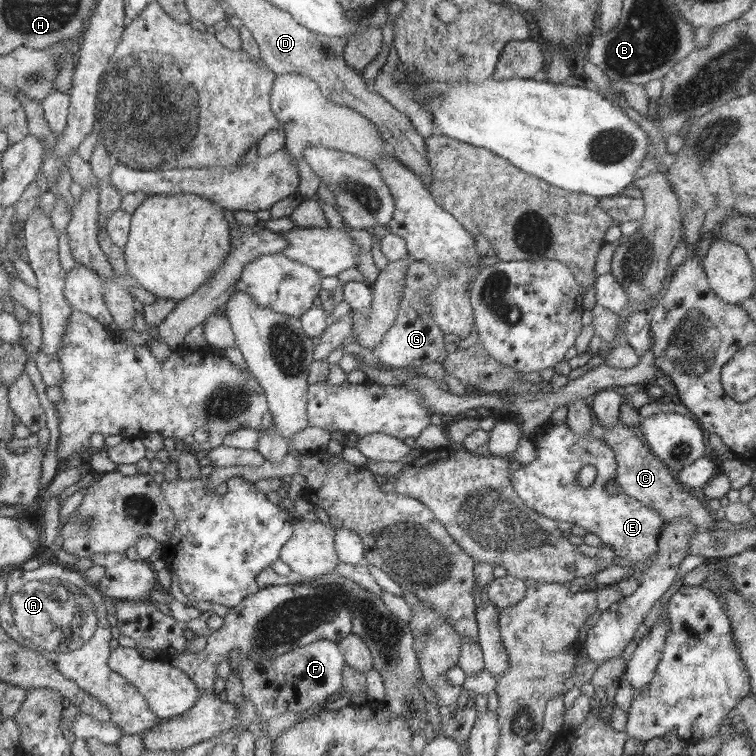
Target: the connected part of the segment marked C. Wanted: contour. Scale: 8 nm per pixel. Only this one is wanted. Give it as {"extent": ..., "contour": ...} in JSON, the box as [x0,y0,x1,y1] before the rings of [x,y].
{"extent":[604,423,723,530],"contour":[[[621,423],[606,429],[604,441],[614,451],[617,462],[617,475],[607,486],[609,493],[614,494],[620,491],[633,496],[660,514],[666,523],[677,518],[689,518],[689,521],[696,523],[701,530],[714,530],[723,525],[723,523],[711,519],[712,511],[702,497],[690,495],[684,486],[676,481],[672,470],[651,451],[648,443],[640,434],[636,433],[636,430],[630,430]]]}

